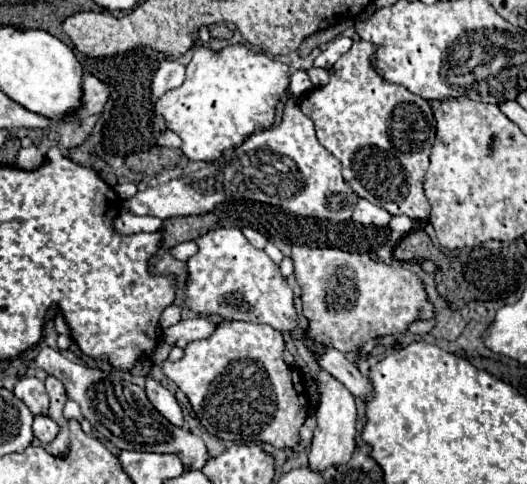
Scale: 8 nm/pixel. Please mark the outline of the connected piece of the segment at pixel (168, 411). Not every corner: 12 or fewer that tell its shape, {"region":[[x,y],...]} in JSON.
{"region":[[146,379],[150,403],[172,425],[182,425],[182,409],[166,387]]}

